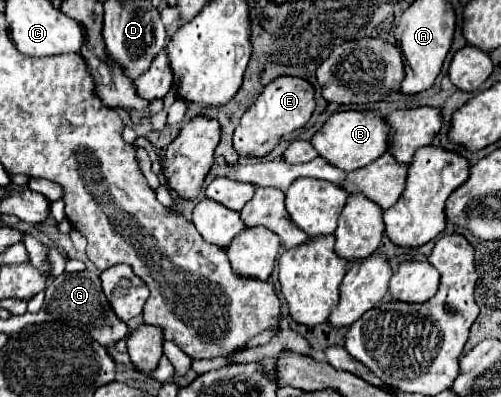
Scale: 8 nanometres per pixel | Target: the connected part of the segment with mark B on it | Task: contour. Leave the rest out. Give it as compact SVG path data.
M338 112L332 114L326 124L312 136L312 146L328 164L352 172L362 166L368 166L388 150L388 132L386 122L374 112Z

